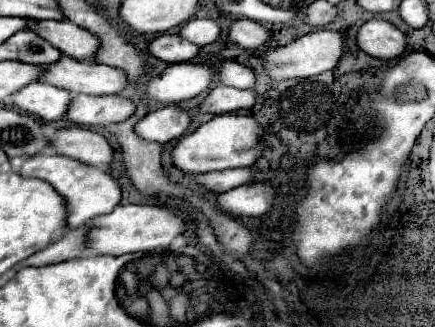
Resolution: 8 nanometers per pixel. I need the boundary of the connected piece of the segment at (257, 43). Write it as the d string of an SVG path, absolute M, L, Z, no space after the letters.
M238 19L232 21L228 27L228 37L232 43L236 43L242 49L260 49L266 45L266 41L270 39L270 33L256 21L250 19Z

